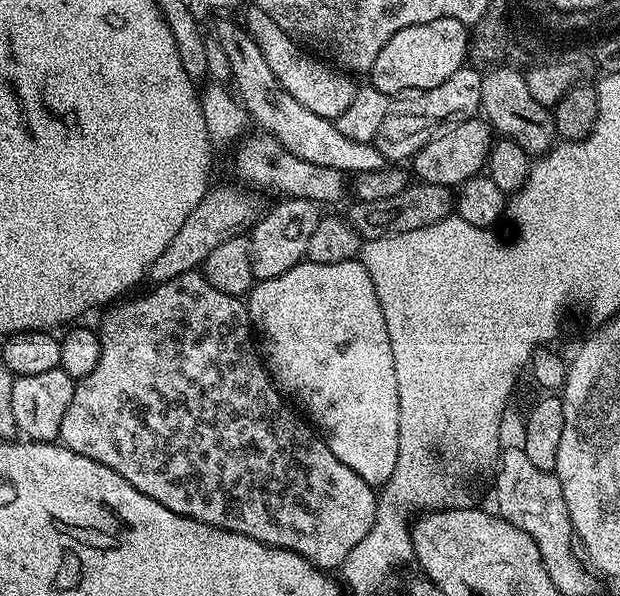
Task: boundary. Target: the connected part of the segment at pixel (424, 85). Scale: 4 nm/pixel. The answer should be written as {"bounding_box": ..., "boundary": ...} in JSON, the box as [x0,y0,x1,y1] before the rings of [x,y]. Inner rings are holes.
{"bounding_box":[370,18,469,98],"boundary":[[[438,18],[418,26],[406,26],[398,30],[398,34],[394,34],[394,38],[382,46],[378,58],[374,58],[370,73],[371,87],[382,90],[390,98],[401,94],[423,94],[446,82],[454,70],[465,67],[469,39],[469,25],[458,22],[458,18]]]}

